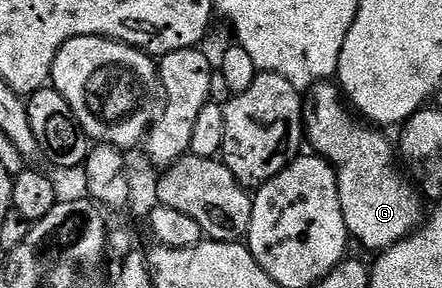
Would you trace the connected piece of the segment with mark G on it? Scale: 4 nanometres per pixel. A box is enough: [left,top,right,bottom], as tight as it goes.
[303,82,425,253]

